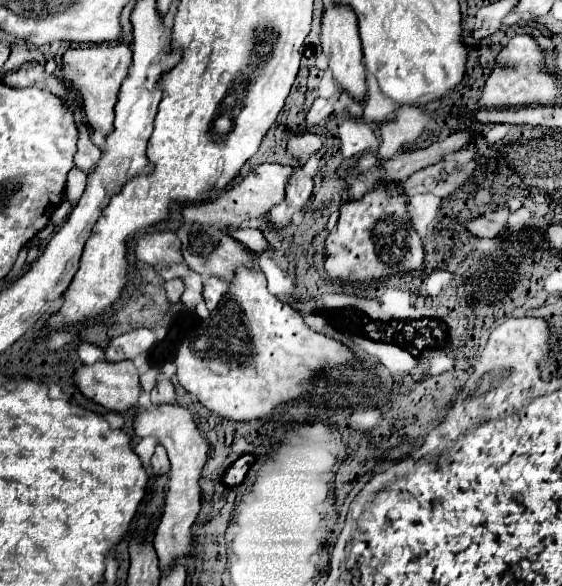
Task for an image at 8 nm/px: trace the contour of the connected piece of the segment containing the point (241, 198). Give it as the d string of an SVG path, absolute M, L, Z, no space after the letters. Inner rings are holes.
M259 165L247 173L247 177L241 177L233 181L215 201L209 203L199 203L185 207L183 219L189 223L199 223L199 225L217 225L219 229L239 229L243 221L249 219L259 219L265 217L275 205L279 205L285 199L285 185L291 177L295 167L291 165Z

